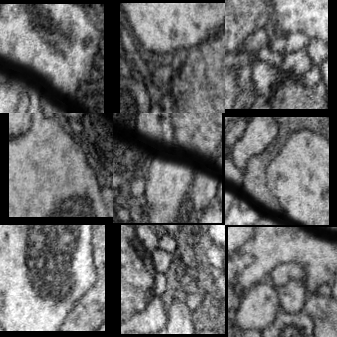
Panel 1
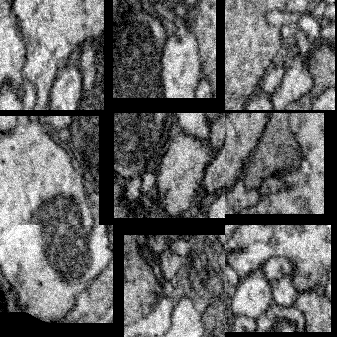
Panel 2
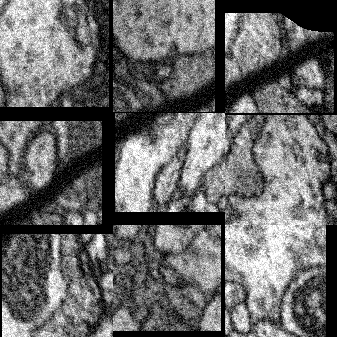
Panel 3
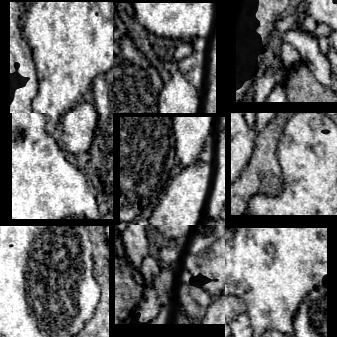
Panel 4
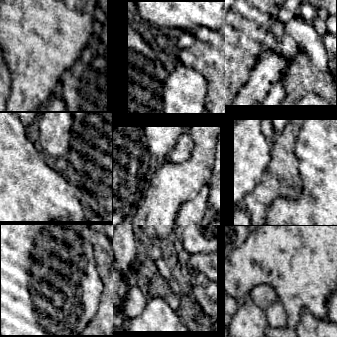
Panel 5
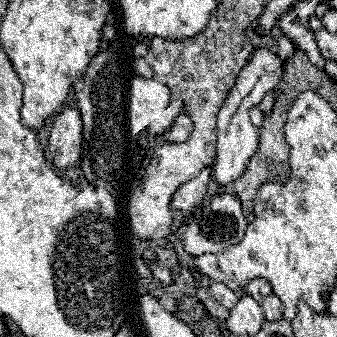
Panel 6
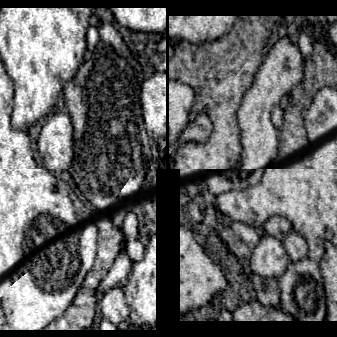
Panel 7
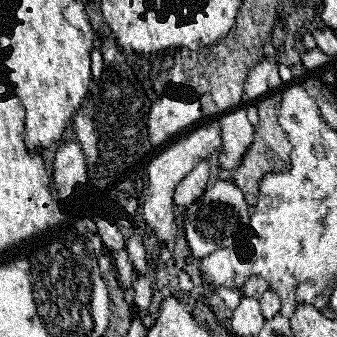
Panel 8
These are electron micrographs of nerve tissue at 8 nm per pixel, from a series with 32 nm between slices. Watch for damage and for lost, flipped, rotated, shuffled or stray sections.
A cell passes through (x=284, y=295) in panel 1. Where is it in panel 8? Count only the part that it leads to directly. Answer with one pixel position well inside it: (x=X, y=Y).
(x=269, y=304)

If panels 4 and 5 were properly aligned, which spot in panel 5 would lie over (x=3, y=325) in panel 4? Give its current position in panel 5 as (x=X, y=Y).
(x=10, y=326)

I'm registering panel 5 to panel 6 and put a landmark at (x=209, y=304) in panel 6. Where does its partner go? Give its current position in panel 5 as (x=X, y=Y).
(x=204, y=302)

